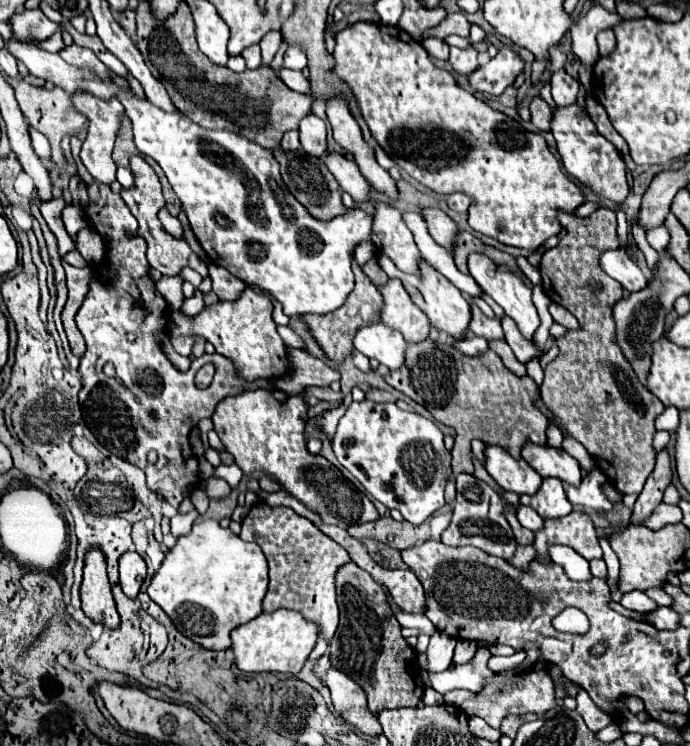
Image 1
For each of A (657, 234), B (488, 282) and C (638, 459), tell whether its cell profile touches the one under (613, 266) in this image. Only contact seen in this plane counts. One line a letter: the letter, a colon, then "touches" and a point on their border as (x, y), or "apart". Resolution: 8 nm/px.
A: apart
B: apart
C: touches (599, 256)

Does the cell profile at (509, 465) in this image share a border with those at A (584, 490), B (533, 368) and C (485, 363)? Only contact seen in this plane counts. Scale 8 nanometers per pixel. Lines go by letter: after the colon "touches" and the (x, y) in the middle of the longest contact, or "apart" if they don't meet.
A: apart
B: apart
C: touches (505, 450)

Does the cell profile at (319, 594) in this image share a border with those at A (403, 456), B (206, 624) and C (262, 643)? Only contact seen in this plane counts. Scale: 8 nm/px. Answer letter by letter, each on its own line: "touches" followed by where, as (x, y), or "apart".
A: apart
B: touches (267, 565)
C: touches (299, 615)

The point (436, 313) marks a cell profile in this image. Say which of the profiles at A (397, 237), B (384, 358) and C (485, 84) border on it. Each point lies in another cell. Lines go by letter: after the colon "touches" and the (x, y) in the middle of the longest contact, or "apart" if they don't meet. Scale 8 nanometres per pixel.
A: touches (399, 268)
B: apart
C: apart

